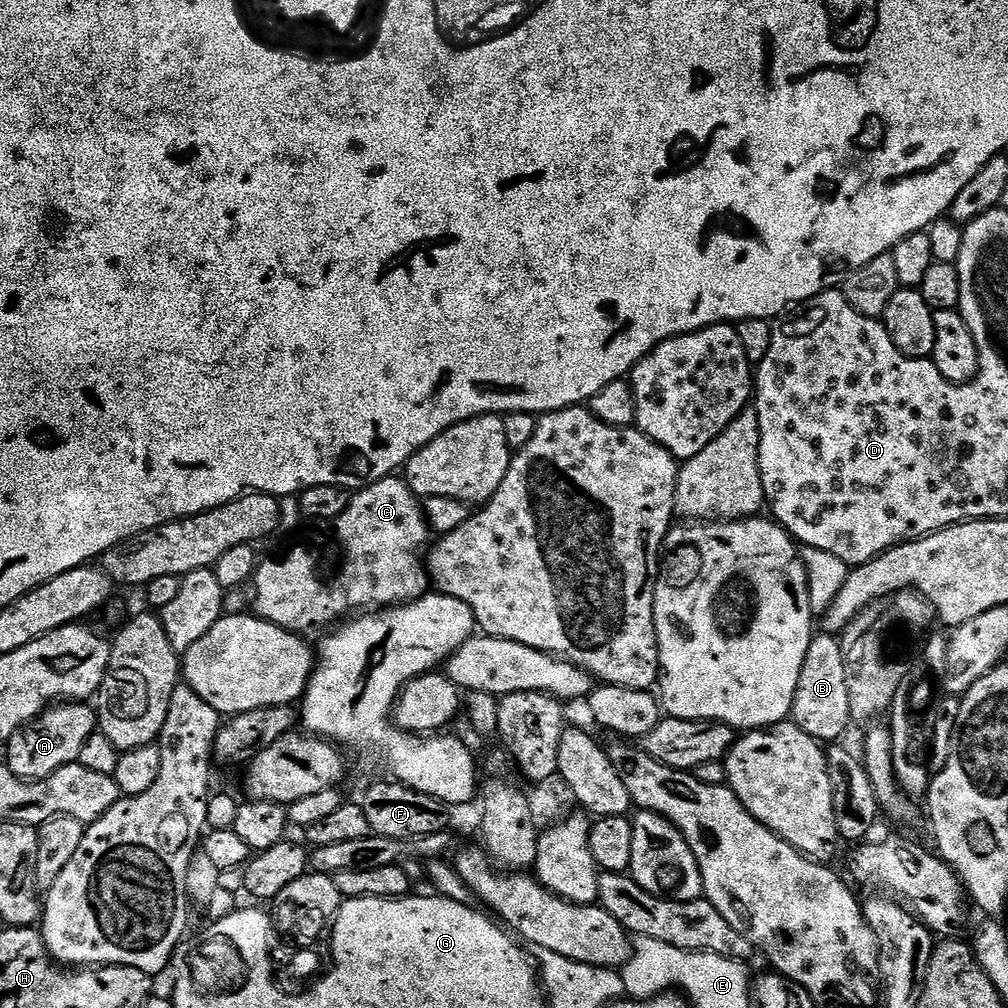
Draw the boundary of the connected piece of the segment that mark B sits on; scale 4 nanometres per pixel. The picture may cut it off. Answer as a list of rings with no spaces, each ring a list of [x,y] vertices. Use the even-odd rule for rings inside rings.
[[[816,634],[806,650],[802,674],[798,674],[798,690],[792,703],[791,723],[798,725],[810,738],[821,742],[836,742],[853,723],[850,714],[850,694],[846,690],[845,645],[835,635]]]

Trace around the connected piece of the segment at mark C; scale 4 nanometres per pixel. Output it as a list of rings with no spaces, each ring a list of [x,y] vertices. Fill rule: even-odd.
[[[399,475],[384,476],[376,484],[369,484],[367,488],[361,488],[353,495],[348,508],[338,518],[321,523],[319,526],[312,526],[309,532],[304,532],[289,548],[281,550],[277,556],[268,556],[259,561],[256,566],[256,575],[254,585],[256,584],[256,609],[255,615],[277,624],[279,627],[286,629],[288,632],[297,634],[307,634],[311,628],[331,629],[341,622],[347,621],[353,614],[367,614],[377,610],[383,610],[402,604],[410,604],[413,600],[420,599],[430,588],[430,577],[427,567],[422,563],[422,550],[427,549],[430,544],[430,529],[428,520],[424,517],[421,497],[410,490],[407,480]]]

